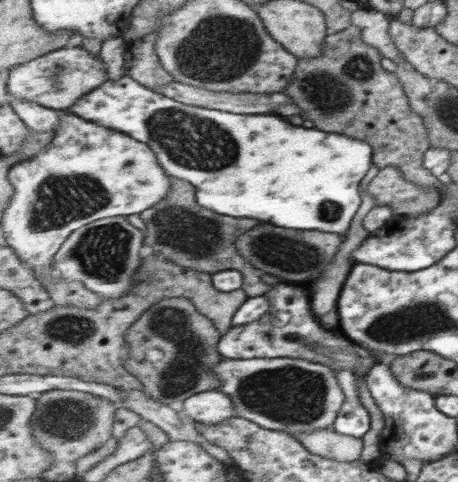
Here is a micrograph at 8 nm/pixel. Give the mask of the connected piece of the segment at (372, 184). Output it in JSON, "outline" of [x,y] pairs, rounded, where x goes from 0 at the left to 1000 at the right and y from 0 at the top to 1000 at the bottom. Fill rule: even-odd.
{"outline":[[[858,342],[838,344],[823,355],[823,361],[819,361],[801,382],[801,398],[819,411],[821,425],[849,427],[856,436],[856,444],[889,444],[902,450],[954,429],[959,415],[959,402],[945,392],[928,392],[882,373],[867,344]]]}

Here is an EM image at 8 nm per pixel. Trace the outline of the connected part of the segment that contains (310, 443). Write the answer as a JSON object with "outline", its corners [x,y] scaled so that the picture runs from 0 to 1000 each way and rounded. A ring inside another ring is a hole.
{"outline":[[[727,888],[688,892],[675,900],[653,900],[648,909],[681,940],[723,950],[723,954],[740,954],[740,959],[782,954],[793,923],[788,911],[758,905],[758,900],[740,900]]]}

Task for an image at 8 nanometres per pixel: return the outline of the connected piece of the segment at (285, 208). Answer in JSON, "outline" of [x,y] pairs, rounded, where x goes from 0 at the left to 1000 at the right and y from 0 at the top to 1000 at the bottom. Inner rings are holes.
{"outline":[[[286,162],[234,164],[225,178],[207,183],[207,191],[186,197],[186,203],[146,228],[203,257],[273,274],[321,297],[371,367],[424,382],[430,390],[428,415],[448,432],[513,452],[605,461],[600,469],[618,473],[755,488],[775,432],[788,419],[779,394],[784,373],[810,344],[810,303],[801,295],[753,278],[718,278],[688,266],[640,261],[609,241],[504,237],[391,216],[389,207],[378,207],[356,191],[338,191],[308,174],[306,166]]]}

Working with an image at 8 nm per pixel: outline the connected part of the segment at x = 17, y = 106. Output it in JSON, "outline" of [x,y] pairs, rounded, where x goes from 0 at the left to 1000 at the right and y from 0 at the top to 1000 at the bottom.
{"outline":[[[24,201],[26,222],[74,274],[120,274],[133,261],[129,232],[68,207]]]}

